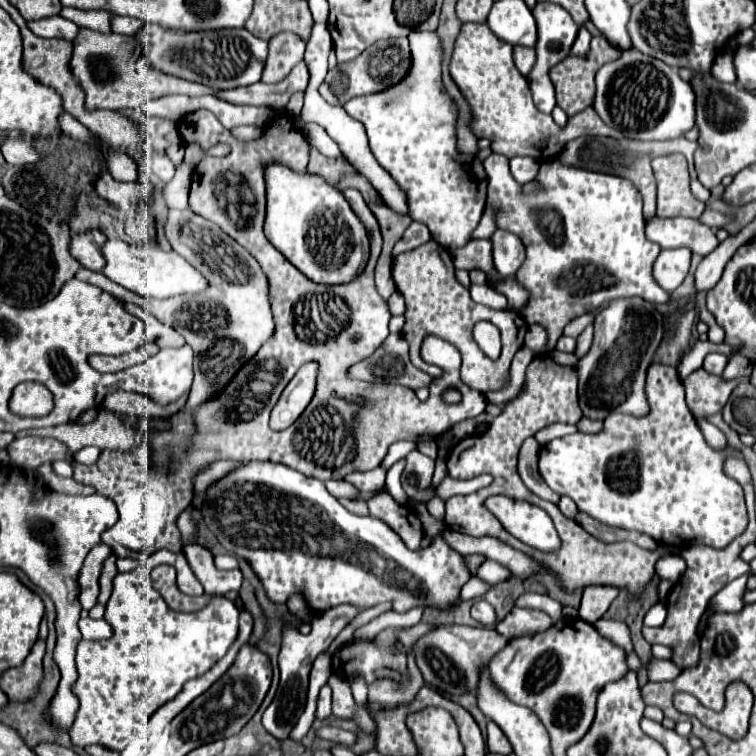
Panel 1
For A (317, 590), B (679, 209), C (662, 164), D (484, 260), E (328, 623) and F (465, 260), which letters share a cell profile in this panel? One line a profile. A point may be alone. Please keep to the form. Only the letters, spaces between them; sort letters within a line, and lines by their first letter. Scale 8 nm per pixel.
A
B C
D F
E

